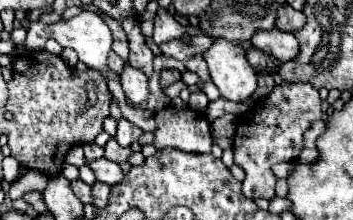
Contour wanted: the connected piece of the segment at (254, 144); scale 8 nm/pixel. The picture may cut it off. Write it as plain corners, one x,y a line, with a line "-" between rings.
282,81
272,89
272,93
262,99
252,111
244,113
236,121
236,137
234,137
234,163
240,165
246,171
246,179
242,181
242,193
250,199
272,199
274,187
278,177
272,173
272,165
276,163
286,163
286,161
296,161
300,151
304,149
304,131
310,129
310,125
318,119
322,119
322,109
320,109
320,95
318,91
302,81

